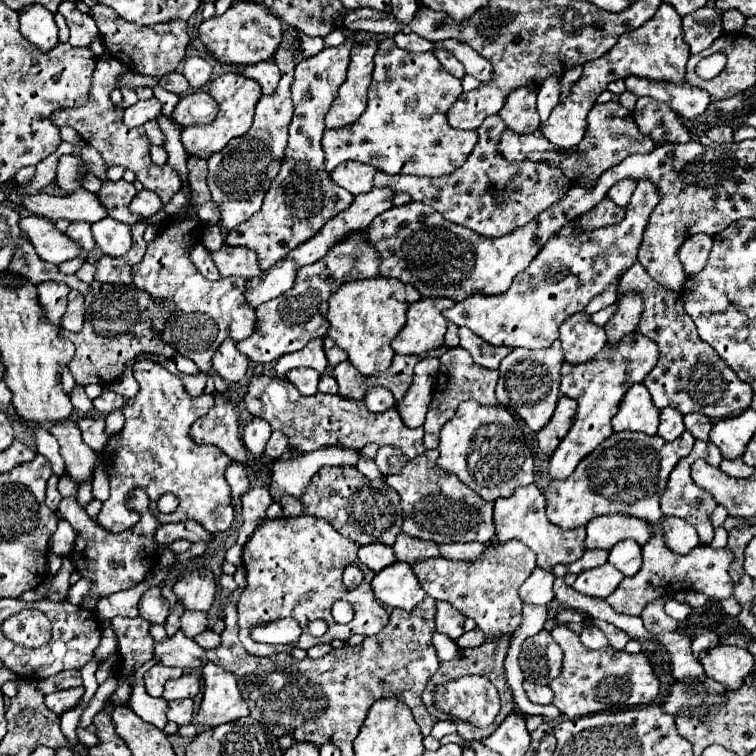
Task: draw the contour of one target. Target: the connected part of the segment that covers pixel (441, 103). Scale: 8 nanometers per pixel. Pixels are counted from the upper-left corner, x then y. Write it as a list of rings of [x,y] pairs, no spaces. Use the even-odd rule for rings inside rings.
[[[392,38],[382,40],[374,56],[374,74],[364,114],[346,128],[324,132],[322,150],[326,154],[326,172],[330,174],[346,160],[372,164],[386,174],[434,178],[454,172],[462,162],[466,162],[478,140],[476,130],[462,132],[448,124],[446,112],[460,94],[460,80],[446,72],[432,52],[412,54],[398,48]]]

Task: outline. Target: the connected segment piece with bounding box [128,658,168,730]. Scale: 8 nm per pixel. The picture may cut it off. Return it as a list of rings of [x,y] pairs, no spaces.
[[[152,658],[150,664],[144,664],[142,670],[138,670],[138,674],[134,676],[136,678],[136,684],[134,684],[134,690],[132,690],[132,696],[130,696],[130,710],[134,710],[142,720],[146,720],[148,724],[154,724],[158,730],[164,730],[166,726],[166,710],[168,710],[168,702],[164,698],[152,698],[150,694],[146,694],[146,690],[142,688],[142,674],[154,666],[158,660]]]

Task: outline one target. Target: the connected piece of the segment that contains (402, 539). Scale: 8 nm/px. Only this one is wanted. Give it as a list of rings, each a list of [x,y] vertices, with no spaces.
[[[400,532],[396,536],[396,542],[394,542],[394,552],[396,552],[396,558],[398,562],[416,562],[416,560],[422,560],[422,558],[440,558],[440,550],[438,550],[438,544],[434,542],[426,542],[426,540],[420,540],[420,538],[412,538],[404,532]]]

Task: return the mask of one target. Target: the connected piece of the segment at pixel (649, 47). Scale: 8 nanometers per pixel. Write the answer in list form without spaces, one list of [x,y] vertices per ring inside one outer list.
[[[662,4],[654,18],[650,18],[644,26],[622,34],[618,44],[606,52],[602,58],[586,62],[580,80],[574,84],[574,90],[566,100],[560,100],[558,106],[552,110],[548,124],[544,128],[544,136],[558,148],[572,148],[582,142],[586,134],[586,116],[592,110],[600,92],[608,88],[610,82],[628,76],[642,76],[656,82],[672,82],[672,84],[686,84],[686,60],[690,56],[688,46],[682,42],[680,30],[682,18],[674,12],[670,4]]]

